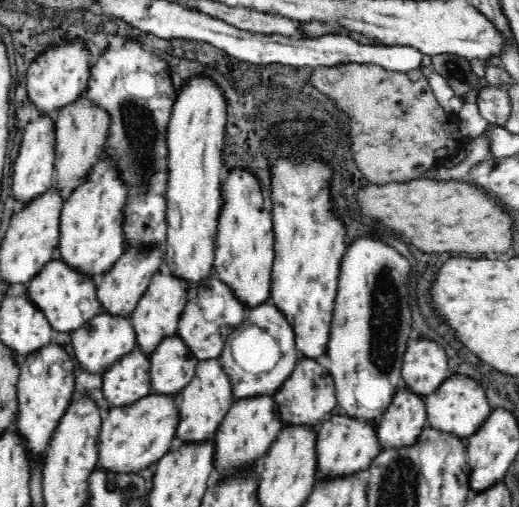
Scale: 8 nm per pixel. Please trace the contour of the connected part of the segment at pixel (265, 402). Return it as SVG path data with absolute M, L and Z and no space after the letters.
M255 397L235 401L216 430L213 440L213 476L217 481L243 479L247 472L259 469L261 460L283 430L273 397Z

